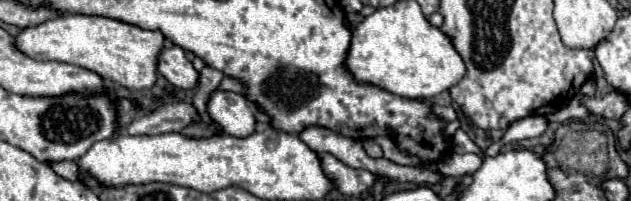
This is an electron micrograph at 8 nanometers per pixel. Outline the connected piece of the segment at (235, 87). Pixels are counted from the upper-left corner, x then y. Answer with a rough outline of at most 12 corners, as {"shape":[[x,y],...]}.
{"shape":[[224,76],[222,90],[246,96],[246,86],[236,78]]}

